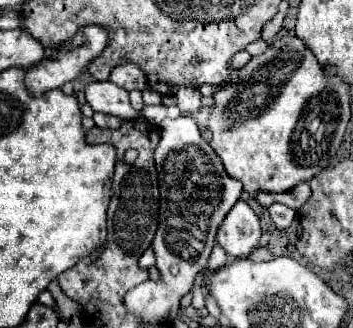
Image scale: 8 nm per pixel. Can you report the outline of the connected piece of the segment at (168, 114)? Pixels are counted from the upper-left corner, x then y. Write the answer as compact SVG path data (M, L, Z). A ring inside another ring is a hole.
M159 104L159 106L147 106L147 108L143 108L141 110L141 114L145 116L145 120L147 122L151 122L153 126L157 126L161 120L165 120L165 118L177 118L181 112L179 112L179 108L177 106L163 106L163 104Z

